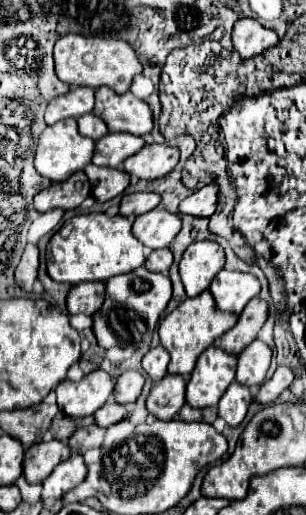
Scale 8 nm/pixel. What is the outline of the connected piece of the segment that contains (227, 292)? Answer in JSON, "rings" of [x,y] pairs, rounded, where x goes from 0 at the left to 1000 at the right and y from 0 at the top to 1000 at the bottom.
{"rings":[[[719,524],[686,551],[686,567],[719,602],[784,610],[797,602],[804,586],[824,583],[830,575],[843,575],[850,548],[824,532]]]}

